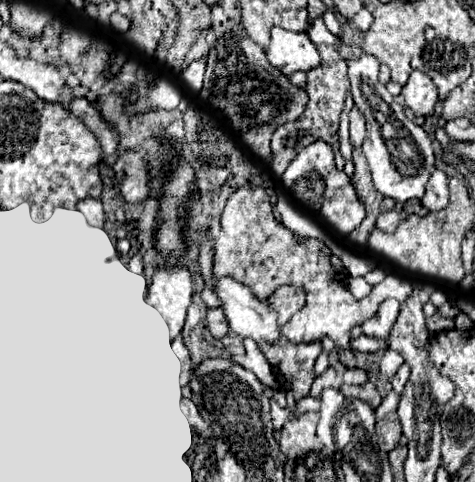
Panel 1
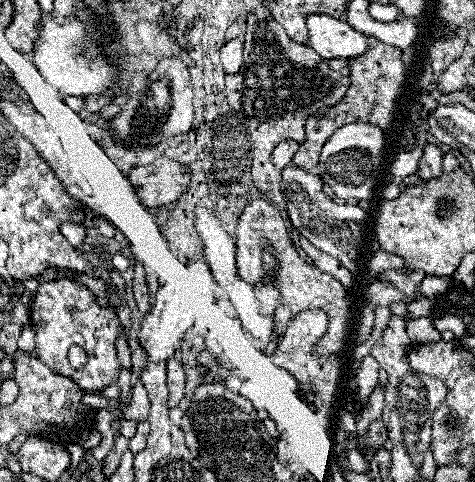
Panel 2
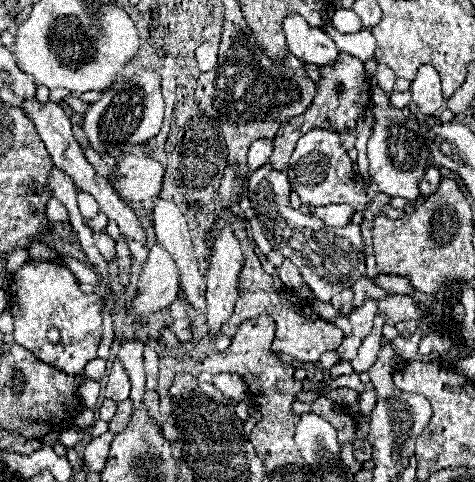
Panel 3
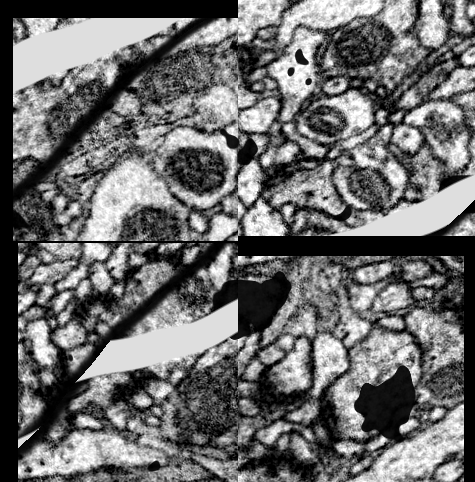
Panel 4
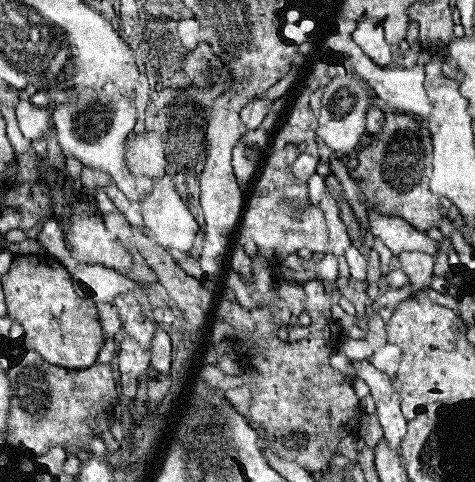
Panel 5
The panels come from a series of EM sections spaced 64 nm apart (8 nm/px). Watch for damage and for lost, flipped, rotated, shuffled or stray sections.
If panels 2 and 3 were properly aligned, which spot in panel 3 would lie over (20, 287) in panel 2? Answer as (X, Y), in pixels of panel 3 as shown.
(3, 266)

